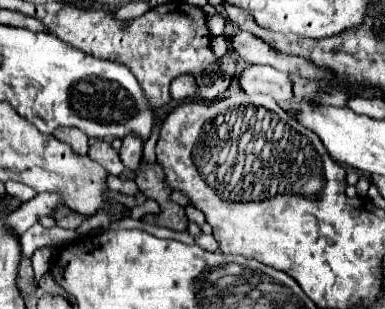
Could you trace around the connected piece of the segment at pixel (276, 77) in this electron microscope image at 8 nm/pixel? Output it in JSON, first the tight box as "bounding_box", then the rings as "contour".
{"bounding_box":[238,64,292,104],"contour":[[[250,64],[238,78],[240,88],[246,94],[268,94],[272,96],[278,104],[286,102],[292,98],[292,82],[286,72],[280,72],[272,66],[262,66],[262,64]]]}

